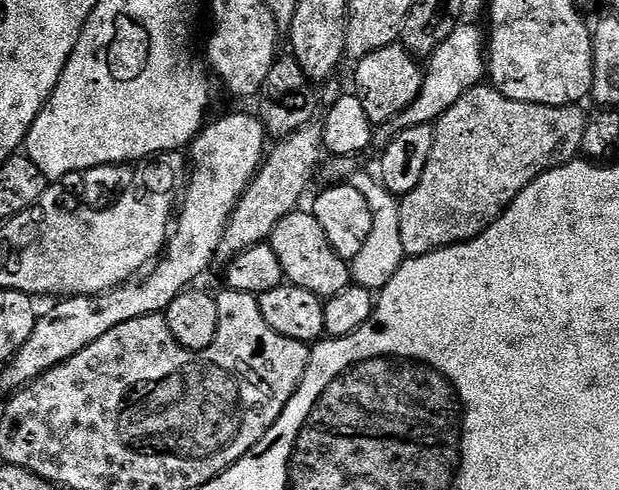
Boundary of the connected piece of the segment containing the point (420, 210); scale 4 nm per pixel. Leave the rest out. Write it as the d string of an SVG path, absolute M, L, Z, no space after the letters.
M480 84L467 90L456 100L445 113L434 123L435 139L433 140L433 152L429 152L429 164L425 164L425 172L421 172L421 184L413 188L413 192L402 195L399 211L401 212L401 244L403 253L407 258L420 258L429 252L439 250L443 246L455 246L459 242L467 242L475 237L488 222L507 209L507 205L520 194L526 186L535 178L538 178L544 170L552 166L561 166L564 162L574 159L583 149L583 137L585 136L585 124L587 114L582 105L574 106L546 106L545 104L525 104L509 100L501 92L487 84Z

